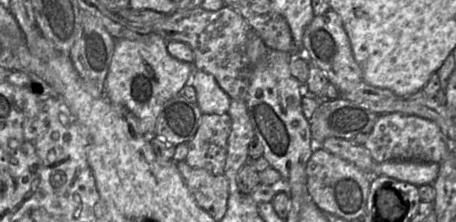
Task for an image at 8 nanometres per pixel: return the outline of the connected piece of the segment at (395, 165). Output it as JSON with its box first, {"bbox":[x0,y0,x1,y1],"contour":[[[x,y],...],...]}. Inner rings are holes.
{"bbox":[374,161,439,187],"contour":[[[385,161],[374,166],[374,177],[387,176],[417,187],[432,185],[438,172],[439,164],[419,161]]]}

